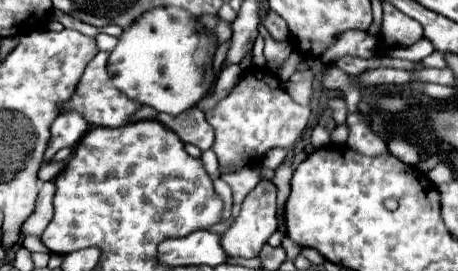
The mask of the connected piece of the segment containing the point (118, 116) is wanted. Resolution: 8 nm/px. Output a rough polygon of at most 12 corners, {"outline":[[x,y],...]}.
{"outline":[[98,52],[62,112],[78,110],[92,126],[118,128],[136,112],[112,88]]}

